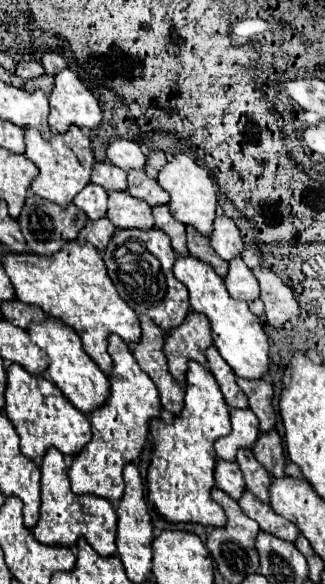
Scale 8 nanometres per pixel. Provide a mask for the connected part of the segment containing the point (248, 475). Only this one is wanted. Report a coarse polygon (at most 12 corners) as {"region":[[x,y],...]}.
{"region":[[240,450],[246,488],[268,502],[270,476],[252,450]]}

